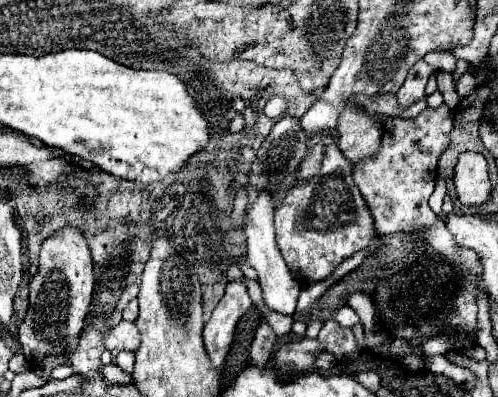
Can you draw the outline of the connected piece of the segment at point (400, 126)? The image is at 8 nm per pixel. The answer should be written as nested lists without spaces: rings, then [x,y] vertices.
[[[448,104],[440,108],[426,108],[414,120],[404,118],[390,118],[384,124],[382,146],[378,156],[364,160],[364,164],[354,166],[354,182],[360,188],[364,200],[368,202],[374,224],[380,236],[404,232],[404,234],[422,234],[424,240],[446,258],[458,258],[462,266],[478,274],[482,272],[480,260],[472,250],[458,250],[454,244],[452,234],[446,230],[444,220],[434,214],[428,206],[428,198],[436,186],[436,164],[444,148],[450,144],[450,130],[452,130],[454,112]]]

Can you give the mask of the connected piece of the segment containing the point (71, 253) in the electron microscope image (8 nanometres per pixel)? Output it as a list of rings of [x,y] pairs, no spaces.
[[[62,228],[42,244],[40,270],[30,282],[30,306],[18,334],[22,354],[30,364],[40,362],[46,356],[70,356],[76,350],[92,292],[94,272],[86,240],[80,230]]]

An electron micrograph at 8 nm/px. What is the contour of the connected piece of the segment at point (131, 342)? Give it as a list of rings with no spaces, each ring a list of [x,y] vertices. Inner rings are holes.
[[[122,320],[120,324],[116,324],[114,328],[104,332],[104,344],[106,344],[106,350],[136,352],[138,344],[140,344],[140,332],[134,322]]]

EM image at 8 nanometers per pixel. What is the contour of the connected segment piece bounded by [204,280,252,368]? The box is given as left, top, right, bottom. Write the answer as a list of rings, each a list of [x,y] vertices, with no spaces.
[[[232,280],[226,286],[226,294],[214,308],[208,324],[204,326],[204,346],[216,368],[222,368],[224,358],[234,340],[234,330],[244,312],[252,306],[248,288],[240,280]]]

